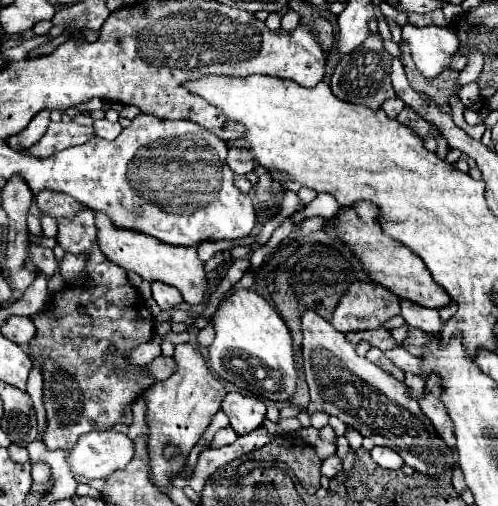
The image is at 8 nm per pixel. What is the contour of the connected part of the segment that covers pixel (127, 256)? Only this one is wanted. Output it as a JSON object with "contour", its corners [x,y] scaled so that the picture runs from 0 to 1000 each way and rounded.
{"contour":[[[193,423],[193,451],[197,451],[197,482],[205,498],[213,502],[217,514],[229,522],[245,526],[249,534],[265,534],[281,542],[297,557],[329,557],[361,573],[365,589],[373,601],[394,605],[406,601],[418,581],[422,581],[422,542],[410,530],[410,518],[398,510],[394,490],[361,490],[361,486],[341,486],[309,474],[297,462],[269,458],[269,455],[249,455],[233,451],[217,427]]]}

